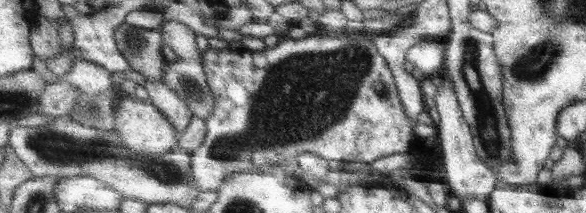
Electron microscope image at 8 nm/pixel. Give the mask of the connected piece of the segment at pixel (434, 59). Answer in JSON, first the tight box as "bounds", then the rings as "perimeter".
{"bounds":[406,40,446,77],"perimeter":[[[423,40],[406,51],[406,61],[423,72],[425,77],[443,72],[446,40]]]}

